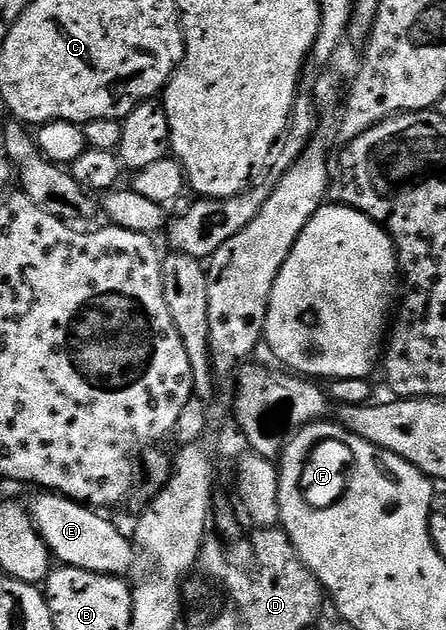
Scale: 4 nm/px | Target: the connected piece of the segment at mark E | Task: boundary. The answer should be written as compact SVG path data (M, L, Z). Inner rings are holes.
M40 491L37 494L32 502L27 502L26 508L49 553L61 566L120 577L135 563L136 557L138 561L133 542L120 534L119 527L108 518L111 516L72 501L60 493Z

